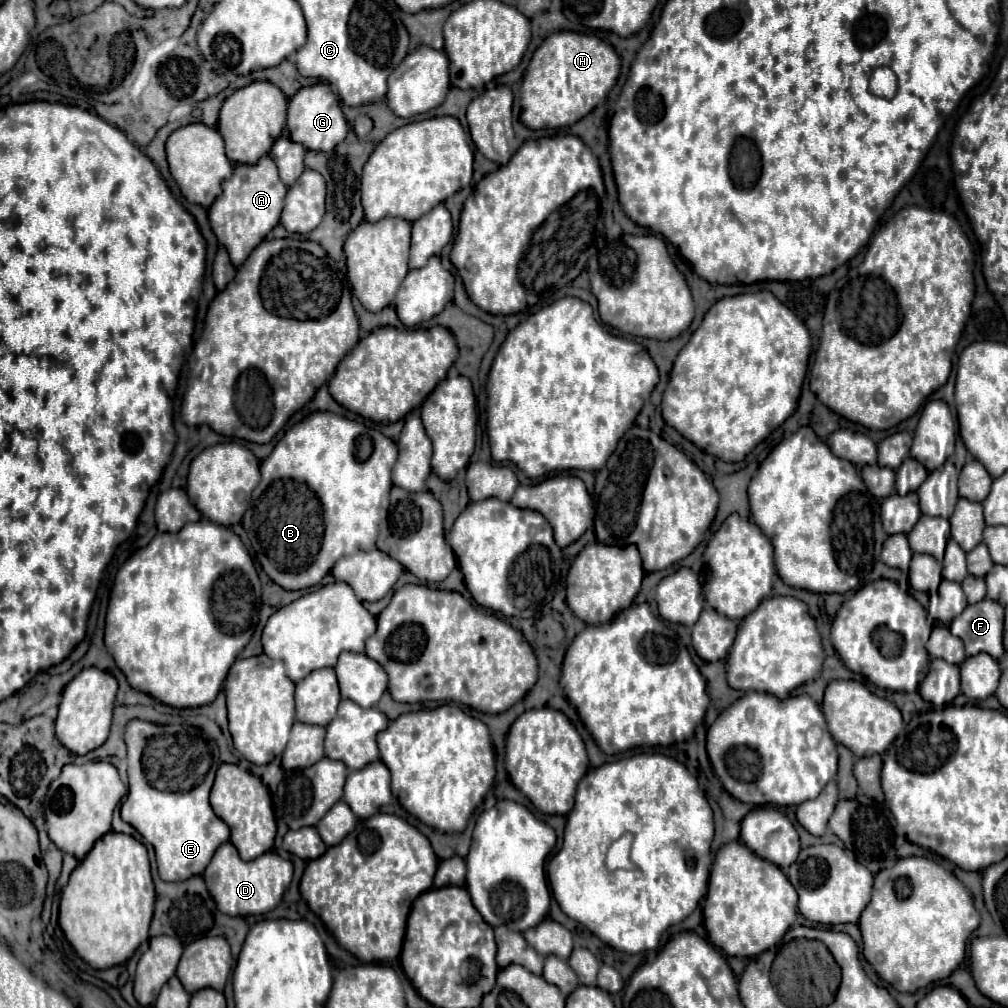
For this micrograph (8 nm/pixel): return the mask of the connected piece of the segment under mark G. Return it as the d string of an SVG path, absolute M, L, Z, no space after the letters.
M317 83L311 87L299 89L291 99L289 99L289 109L287 109L287 129L293 141L301 143L307 149L313 151L331 151L337 143L341 143L347 135L347 121L341 111L337 95L331 91L327 83Z

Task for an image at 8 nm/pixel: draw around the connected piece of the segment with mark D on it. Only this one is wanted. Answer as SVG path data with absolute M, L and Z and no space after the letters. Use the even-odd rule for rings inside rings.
M227 841L223 843L211 863L207 865L203 879L207 883L209 893L213 895L219 911L227 913L227 915L261 915L271 911L283 897L285 889L289 887L293 877L293 863L279 857L273 851L267 851L263 855L259 855L253 861L243 861L237 853L237 849ZM211 877L211 879L209 879Z

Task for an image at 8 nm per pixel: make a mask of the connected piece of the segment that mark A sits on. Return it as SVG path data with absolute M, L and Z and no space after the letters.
M263 155L263 159L253 165L235 165L233 177L223 181L223 193L209 207L209 221L219 243L229 251L231 263L235 267L239 267L247 255L265 239L265 235L279 223L285 193L287 185L279 179L277 167L269 155Z

